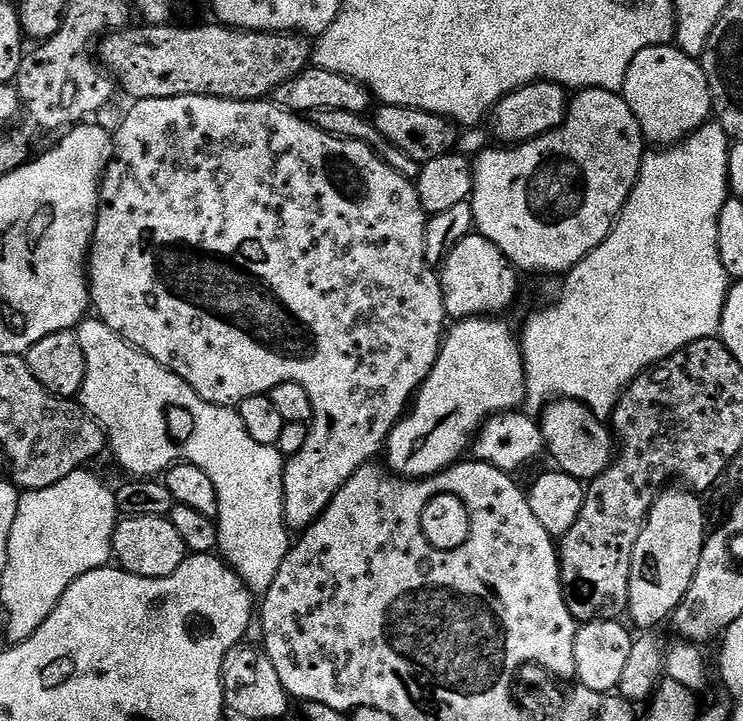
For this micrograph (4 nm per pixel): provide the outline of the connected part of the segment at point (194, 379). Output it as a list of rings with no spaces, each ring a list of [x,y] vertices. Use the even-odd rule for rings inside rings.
[[[179,96],[179,97],[178,97],[178,98],[150,98],[150,99],[149,99],[149,100],[137,100],[137,101],[135,101],[135,103],[133,103],[133,104],[132,104],[132,105],[131,105],[131,106],[132,106],[132,107],[133,107],[133,108],[132,108],[132,109],[130,109],[130,110],[129,110],[129,112],[128,112],[128,113],[126,113],[126,114],[125,114],[125,116],[124,116],[124,121],[122,121],[122,122],[121,122],[121,124],[120,124],[120,129],[118,129],[118,130],[117,130],[117,132],[116,132],[116,140],[115,140],[115,139],[114,139],[114,143],[113,143],[113,144],[112,144],[112,161],[111,161],[111,162],[110,162],[110,163],[108,163],[108,168],[107,168],[107,169],[106,169],[106,170],[105,170],[105,171],[104,171],[104,178],[103,178],[103,180],[101,180],[101,181],[100,181],[100,209],[99,209],[99,210],[98,210],[98,214],[97,214],[97,215],[96,215],[96,229],[95,229],[95,230],[94,230],[94,234],[93,234],[93,235],[92,235],[92,247],[91,247],[91,249],[90,249],[90,251],[89,251],[89,253],[88,253],[88,267],[87,267],[87,270],[88,270],[88,283],[89,283],[89,285],[90,285],[90,304],[91,304],[91,307],[92,307],[92,308],[93,308],[93,309],[94,309],[94,312],[95,312],[95,315],[96,315],[96,316],[97,316],[97,317],[99,317],[99,319],[101,319],[101,320],[103,320],[103,322],[104,322],[104,324],[105,324],[105,325],[106,325],[106,326],[110,326],[110,330],[114,330],[114,331],[115,331],[115,332],[117,332],[117,333],[118,333],[118,334],[119,334],[119,335],[120,335],[120,336],[121,336],[121,337],[122,337],[122,339],[124,339],[124,341],[125,341],[125,342],[126,342],[126,343],[127,343],[127,344],[132,344],[132,345],[134,345],[134,346],[135,346],[135,347],[136,347],[136,348],[137,348],[137,349],[138,349],[138,350],[142,350],[142,351],[143,351],[143,352],[145,352],[145,353],[146,353],[146,354],[147,354],[147,356],[149,356],[149,357],[150,357],[150,358],[154,358],[154,362],[158,362],[158,363],[159,363],[159,364],[161,364],[161,365],[162,365],[162,366],[166,366],[166,367],[167,367],[167,368],[168,368],[168,369],[170,369],[170,370],[171,370],[171,372],[173,372],[173,373],[174,373],[174,374],[178,374],[178,378],[182,378],[182,379],[183,379],[183,380],[185,380],[185,382],[187,382],[187,384],[189,384],[189,385],[190,385],[190,386],[191,386],[191,388],[192,388],[192,389],[194,389],[194,390],[195,390],[195,391],[196,391],[196,393],[198,393],[198,394],[199,394],[199,395],[200,395],[200,396],[201,396],[201,397],[202,397],[202,398],[203,398],[203,399],[204,399],[204,400],[205,400],[205,401],[206,401],[206,402],[210,402],[210,403],[211,403],[211,404],[222,404],[222,405],[225,405],[225,406],[236,406],[236,405],[239,405],[239,403],[240,403],[240,401],[242,401],[242,400],[244,400],[244,399],[245,399],[245,398],[246,398],[246,397],[247,397],[247,396],[249,396],[249,394],[250,394],[250,388],[248,388],[248,384],[265,384],[265,386],[271,386],[271,385],[274,385],[274,384],[281,384],[281,383],[282,383],[282,382],[298,382],[298,383],[299,383],[299,384],[301,384],[301,386],[303,386],[303,387],[304,387],[304,389],[305,389],[305,390],[306,390],[306,394],[310,394],[310,402],[311,402],[311,403],[312,403],[312,422],[311,422],[311,425],[310,425],[310,427],[309,427],[309,428],[308,428],[308,429],[307,429],[307,432],[308,432],[308,431],[309,431],[309,432],[308,432],[308,437],[306,437],[306,438],[305,438],[305,440],[304,440],[304,445],[302,445],[302,446],[301,446],[301,448],[300,448],[300,453],[298,453],[298,454],[297,454],[297,456],[291,456],[291,455],[289,455],[289,456],[288,456],[288,457],[287,457],[287,460],[286,460],[286,463],[285,463],[285,465],[284,465],[284,520],[285,520],[285,521],[286,521],[286,523],[287,523],[287,524],[288,524],[288,527],[289,527],[289,529],[291,529],[291,531],[292,531],[292,532],[293,532],[293,533],[296,533],[296,534],[300,534],[300,533],[303,533],[303,531],[304,531],[304,529],[305,529],[305,528],[308,528],[308,527],[310,527],[310,526],[311,526],[311,525],[312,525],[312,523],[314,523],[314,521],[316,521],[316,519],[317,519],[317,518],[319,518],[319,516],[320,516],[320,515],[321,515],[321,514],[322,514],[322,513],[323,513],[323,512],[325,512],[325,511],[326,511],[326,510],[327,510],[327,508],[328,508],[328,507],[329,507],[329,506],[330,506],[330,502],[331,502],[331,501],[332,501],[332,499],[333,499],[333,498],[334,498],[334,494],[338,494],[338,490],[339,490],[339,489],[340,489],[340,487],[341,487],[341,486],[342,486],[342,485],[344,485],[344,483],[346,483],[346,481],[348,481],[348,479],[350,479],[350,477],[351,477],[351,476],[353,476],[353,475],[354,475],[354,474],[355,474],[355,472],[356,472],[356,471],[357,471],[357,470],[359,470],[359,469],[360,469],[360,467],[361,467],[361,466],[363,466],[363,464],[371,464],[371,463],[373,463],[373,461],[375,461],[375,460],[376,460],[376,459],[377,459],[377,457],[379,457],[379,456],[376,456],[376,455],[378,455],[378,454],[379,454],[379,452],[380,452],[380,455],[381,455],[381,453],[383,453],[383,452],[384,452],[384,451],[385,451],[385,448],[386,448],[386,445],[387,445],[387,442],[388,442],[388,436],[389,436],[389,435],[390,435],[390,434],[391,434],[391,432],[392,432],[392,427],[394,427],[394,426],[395,426],[395,425],[396,425],[396,423],[398,423],[398,421],[400,421],[400,417],[401,417],[401,416],[403,416],[403,415],[405,415],[405,412],[406,412],[406,409],[407,409],[407,408],[408,408],[408,407],[409,407],[409,404],[410,404],[410,401],[411,401],[411,400],[412,400],[412,399],[413,399],[413,397],[415,397],[415,395],[416,395],[416,393],[417,393],[417,392],[419,392],[419,391],[420,391],[420,387],[422,387],[422,385],[423,385],[423,384],[424,384],[424,383],[425,383],[425,382],[426,382],[426,378],[427,378],[427,377],[428,377],[428,375],[429,375],[429,374],[430,374],[430,370],[434,370],[434,366],[435,366],[435,365],[436,365],[436,359],[437,359],[437,358],[438,358],[438,354],[439,354],[439,353],[440,353],[440,346],[441,346],[441,343],[442,343],[442,341],[443,341],[443,339],[444,339],[444,337],[445,337],[445,335],[446,335],[446,324],[445,324],[445,328],[444,328],[444,320],[445,320],[445,321],[446,321],[446,313],[445,313],[445,310],[444,310],[444,295],[443,295],[443,294],[442,294],[442,286],[441,286],[441,285],[440,285],[440,278],[439,278],[439,275],[438,275],[438,272],[437,272],[437,269],[435,269],[435,268],[431,268],[431,267],[430,267],[430,265],[429,265],[429,264],[428,264],[428,263],[427,263],[427,262],[426,262],[426,254],[425,254],[425,253],[424,253],[424,231],[425,231],[425,230],[426,230],[426,226],[427,226],[427,225],[428,225],[428,222],[427,222],[427,219],[426,219],[426,213],[425,213],[425,210],[424,210],[424,207],[423,207],[423,206],[422,206],[422,202],[421,202],[421,201],[420,201],[420,199],[419,199],[419,198],[418,198],[418,194],[417,194],[417,193],[416,193],[416,185],[415,185],[415,183],[413,183],[413,181],[411,181],[411,180],[408,180],[408,179],[406,179],[406,178],[405,178],[405,177],[404,177],[404,175],[402,175],[402,174],[401,174],[401,172],[399,172],[399,171],[398,171],[398,170],[394,170],[394,169],[393,169],[393,168],[391,168],[391,166],[390,166],[390,165],[389,165],[389,164],[388,164],[388,163],[386,163],[386,162],[385,162],[385,161],[384,161],[384,160],[383,160],[383,159],[382,159],[382,158],[381,158],[381,157],[380,157],[380,156],[377,156],[377,154],[376,154],[376,149],[374,149],[374,148],[371,148],[371,147],[370,147],[370,146],[369,146],[369,144],[364,144],[364,143],[363,143],[363,142],[362,142],[362,141],[361,141],[361,140],[343,140],[343,139],[342,139],[342,137],[341,137],[341,136],[331,136],[331,135],[330,135],[330,134],[326,134],[326,133],[325,133],[325,132],[323,132],[323,131],[322,131],[322,130],[318,130],[318,129],[317,129],[317,128],[315,128],[315,127],[314,127],[314,126],[313,126],[313,124],[312,124],[312,123],[311,123],[311,122],[309,122],[309,121],[308,121],[308,120],[307,120],[307,119],[305,119],[305,117],[304,117],[304,116],[303,116],[303,115],[300,115],[300,114],[297,114],[297,113],[294,113],[294,112],[287,112],[287,110],[286,110],[286,109],[285,109],[285,108],[279,108],[279,107],[278,107],[278,106],[277,106],[277,105],[276,105],[276,104],[275,104],[275,102],[269,102],[269,101],[268,101],[268,100],[267,100],[267,99],[262,99],[262,100],[223,100],[223,99],[222,99],[222,98],[214,98],[214,97],[213,97],[213,96]]]

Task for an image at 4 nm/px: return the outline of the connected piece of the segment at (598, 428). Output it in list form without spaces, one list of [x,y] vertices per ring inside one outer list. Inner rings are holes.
[[[557,398],[540,413],[540,429],[544,435],[547,455],[556,459],[559,471],[590,482],[612,465],[614,459],[614,436],[609,425],[599,420],[591,410],[577,400]]]

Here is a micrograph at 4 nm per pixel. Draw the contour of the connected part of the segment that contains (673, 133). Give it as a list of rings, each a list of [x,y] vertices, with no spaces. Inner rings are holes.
[[[659,44],[653,48],[642,50],[630,62],[630,70],[626,70],[626,82],[622,93],[625,102],[634,110],[634,118],[638,118],[645,141],[652,146],[671,146],[679,144],[693,132],[709,123],[713,115],[712,91],[708,88],[708,79],[700,66],[699,59],[687,56],[680,48],[672,44]]]

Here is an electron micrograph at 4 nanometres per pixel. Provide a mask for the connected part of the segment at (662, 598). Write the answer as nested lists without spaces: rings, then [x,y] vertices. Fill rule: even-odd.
[[[668,486],[661,491],[660,495],[653,500],[646,522],[642,526],[642,534],[638,534],[638,542],[634,542],[634,558],[630,566],[630,586],[628,587],[628,607],[627,615],[632,615],[632,620],[638,627],[644,628],[640,630],[656,630],[660,623],[667,621],[676,608],[686,598],[686,590],[690,590],[690,582],[694,582],[694,570],[698,570],[698,558],[702,558],[702,550],[704,549],[704,541],[706,539],[706,531],[704,532],[704,504],[699,495],[691,490],[685,490],[680,486]]]

